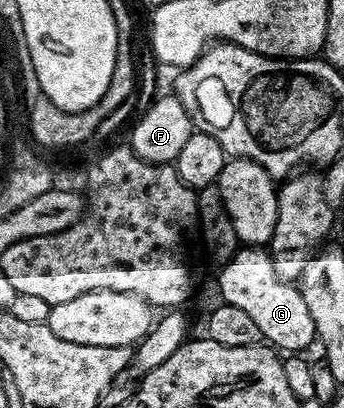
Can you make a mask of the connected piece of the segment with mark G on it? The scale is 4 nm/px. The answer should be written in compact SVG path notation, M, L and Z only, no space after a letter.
M242 247L239 248L238 253L233 257L229 264L221 268L222 273L218 277L218 289L222 292L221 300L223 302L240 307L246 312L256 324L260 327L263 338L275 350L283 351L290 355L298 355L311 344L316 341L316 334L314 332L314 320L312 319L312 311L308 311L308 303L304 303L302 298L301 288L297 284L282 281L276 275L276 269L273 266L273 260L270 258L269 252L262 247Z

